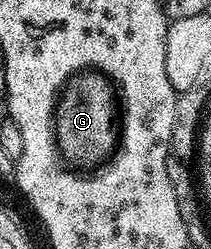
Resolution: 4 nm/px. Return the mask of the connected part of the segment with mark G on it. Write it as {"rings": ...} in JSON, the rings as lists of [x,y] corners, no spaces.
{"rings":[[[83,72],[74,79],[73,85],[62,95],[62,97],[60,97],[55,108],[55,140],[59,143],[60,154],[62,154],[64,159],[75,168],[95,168],[100,164],[106,163],[108,159],[114,155],[117,149],[117,90],[113,85],[112,79],[98,72]]]}

